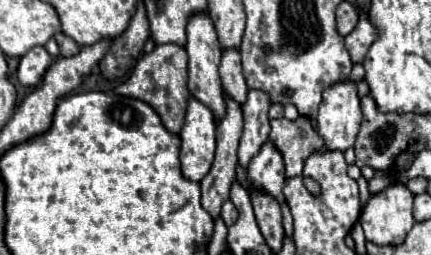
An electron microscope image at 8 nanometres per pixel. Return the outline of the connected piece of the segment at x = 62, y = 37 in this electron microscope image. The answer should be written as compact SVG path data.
M56 32L56 34L54 34L54 40L56 40L58 46L60 46L60 56L74 56L74 54L78 54L78 50L80 50L80 46L78 46L70 36L66 36L64 32Z

